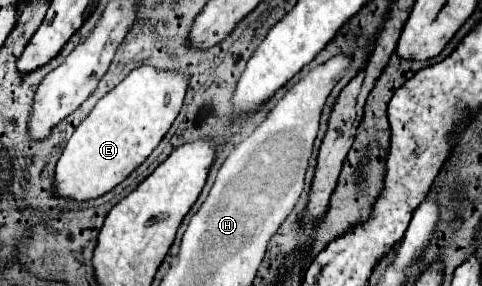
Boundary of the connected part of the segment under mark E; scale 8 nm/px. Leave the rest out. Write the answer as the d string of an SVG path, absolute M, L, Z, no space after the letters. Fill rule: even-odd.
M149 65L133 69L75 129L57 163L53 195L65 201L89 201L125 181L161 143L179 115L185 91L187 77L179 71L159 71Z

